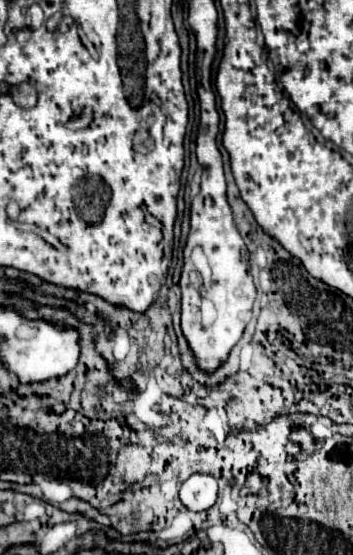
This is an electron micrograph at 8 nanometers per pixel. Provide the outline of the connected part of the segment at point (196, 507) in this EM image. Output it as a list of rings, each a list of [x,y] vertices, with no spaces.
[[[193,473],[179,489],[179,499],[189,511],[207,511],[217,499],[217,481],[205,473]]]

